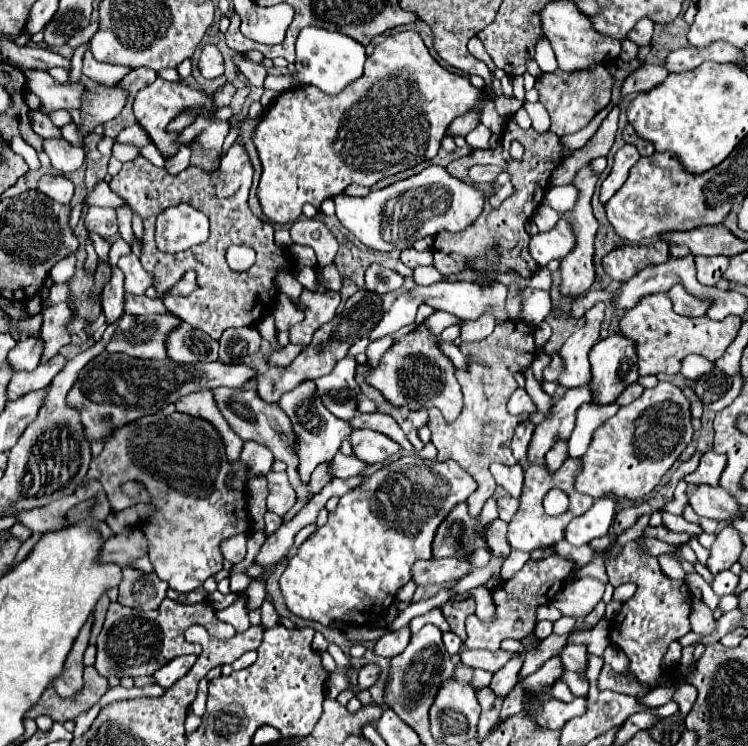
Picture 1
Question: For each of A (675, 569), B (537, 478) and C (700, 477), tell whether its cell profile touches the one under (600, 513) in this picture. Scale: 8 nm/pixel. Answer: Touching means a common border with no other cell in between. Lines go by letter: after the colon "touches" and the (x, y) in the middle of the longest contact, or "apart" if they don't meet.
A: apart
B: touches (576, 516)
C: apart

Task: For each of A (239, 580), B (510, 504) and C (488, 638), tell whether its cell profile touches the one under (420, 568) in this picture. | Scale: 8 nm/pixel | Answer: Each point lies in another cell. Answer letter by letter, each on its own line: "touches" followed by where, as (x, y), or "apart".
A: apart
B: apart
C: apart

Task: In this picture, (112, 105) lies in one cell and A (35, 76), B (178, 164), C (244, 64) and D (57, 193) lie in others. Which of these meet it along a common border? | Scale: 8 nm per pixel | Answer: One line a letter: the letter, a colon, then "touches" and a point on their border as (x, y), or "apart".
A: touches (80, 97)
B: apart
C: apart
D: apart

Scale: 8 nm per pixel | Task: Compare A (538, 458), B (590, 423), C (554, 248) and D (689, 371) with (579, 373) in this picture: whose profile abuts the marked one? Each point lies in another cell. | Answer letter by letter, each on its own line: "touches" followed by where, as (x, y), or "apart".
A: touches (578, 387)
B: apart
C: apart
D: apart

